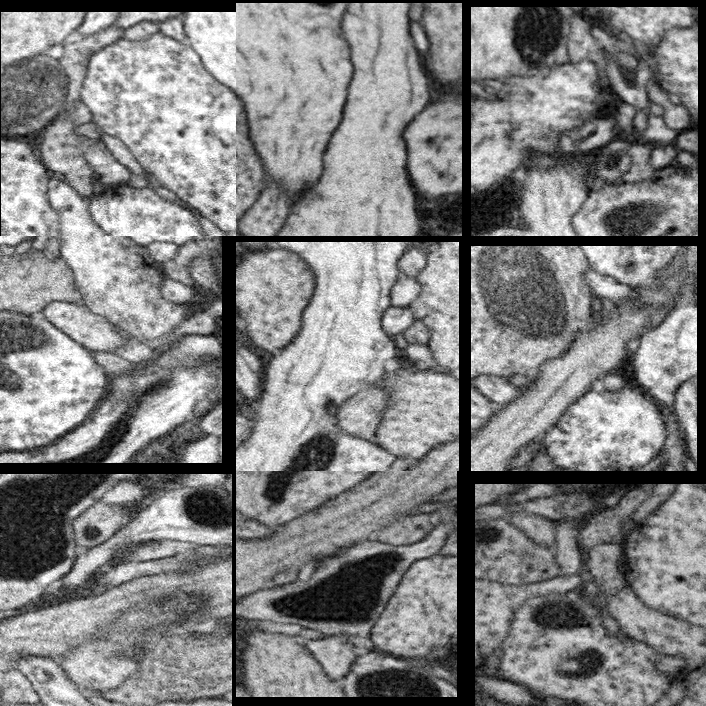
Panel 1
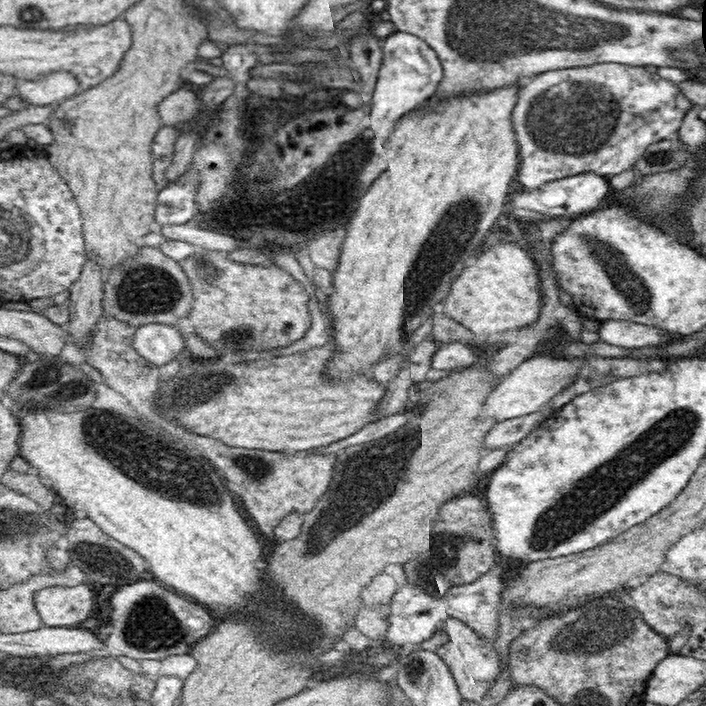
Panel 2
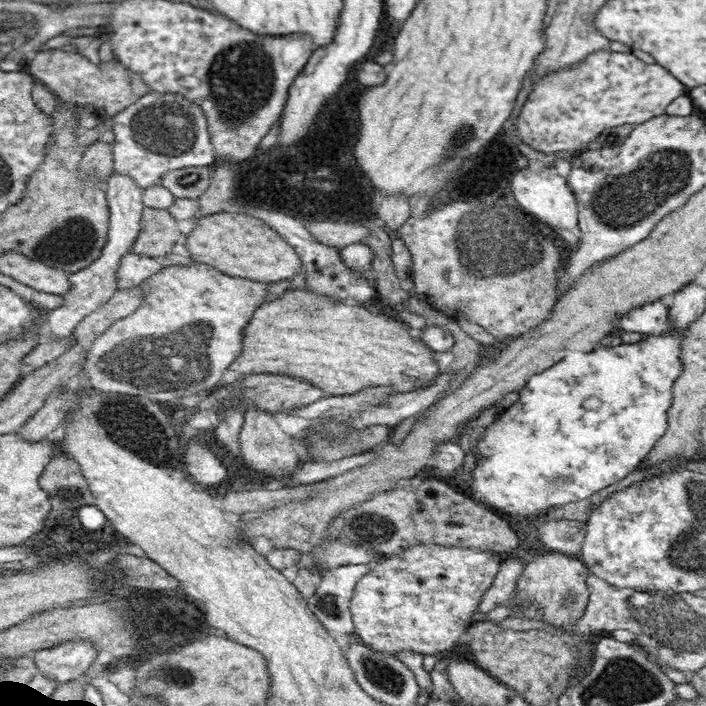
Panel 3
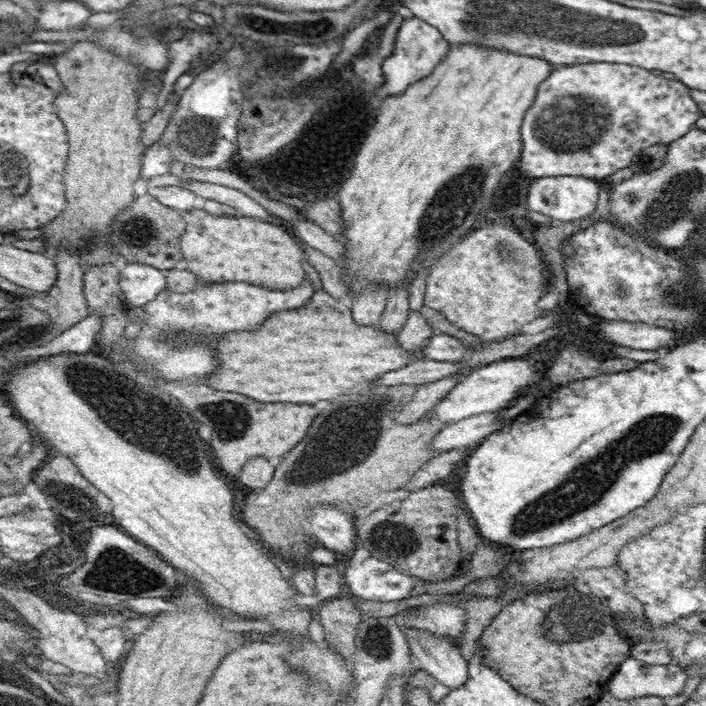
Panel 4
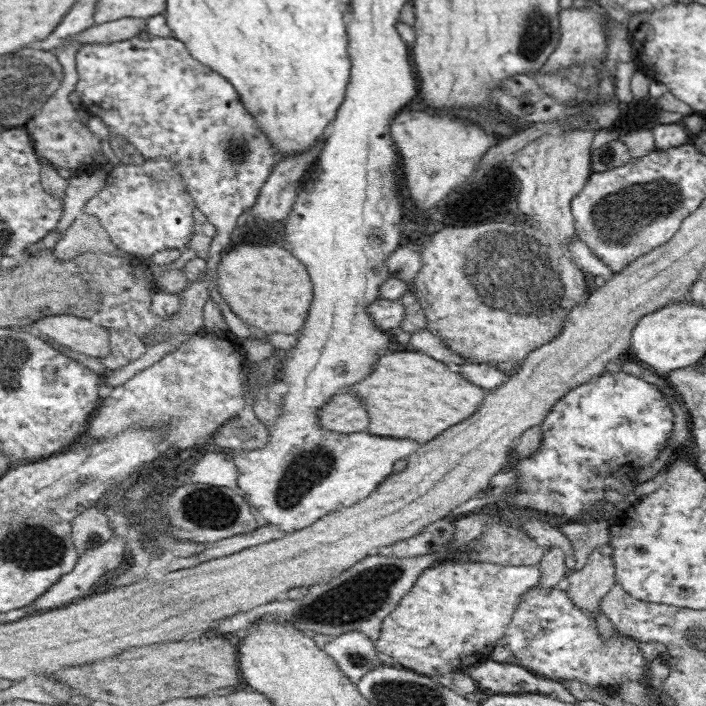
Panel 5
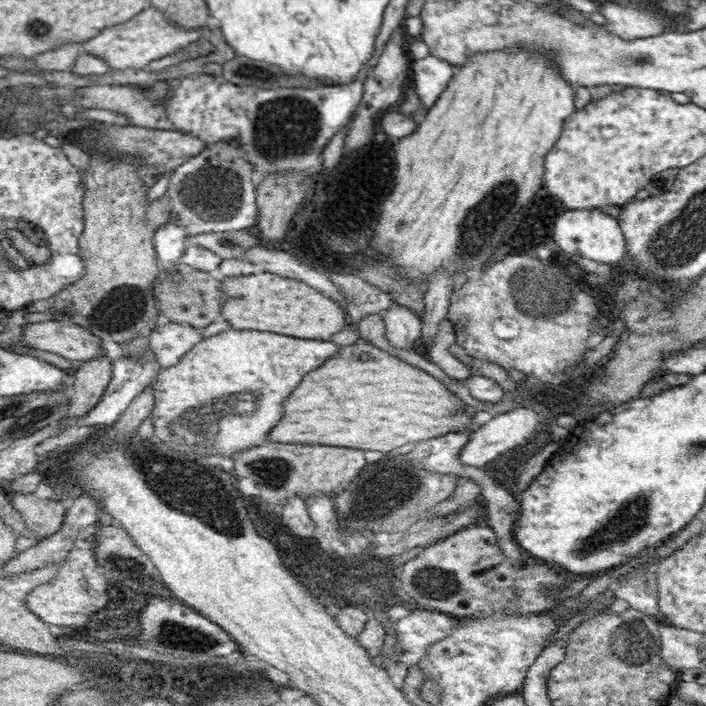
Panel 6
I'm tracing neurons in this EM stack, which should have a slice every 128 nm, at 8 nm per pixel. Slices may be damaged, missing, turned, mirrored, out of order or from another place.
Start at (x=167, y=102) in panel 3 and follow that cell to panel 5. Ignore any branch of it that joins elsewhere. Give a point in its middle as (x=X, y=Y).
(x=146, y=209)

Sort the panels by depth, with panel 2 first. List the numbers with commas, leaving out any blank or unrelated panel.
2, 4, 6, 3, 5, 1

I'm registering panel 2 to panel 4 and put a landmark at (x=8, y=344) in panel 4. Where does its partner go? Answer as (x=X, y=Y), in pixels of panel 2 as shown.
(x=24, y=411)

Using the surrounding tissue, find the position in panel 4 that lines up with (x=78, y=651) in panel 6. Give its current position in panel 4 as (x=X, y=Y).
(x=21, y=582)

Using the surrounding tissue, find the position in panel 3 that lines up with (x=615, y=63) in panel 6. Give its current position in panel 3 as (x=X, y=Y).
(x=583, y=19)

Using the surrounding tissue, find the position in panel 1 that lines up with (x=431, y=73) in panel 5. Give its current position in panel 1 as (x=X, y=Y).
(x=440, y=79)

